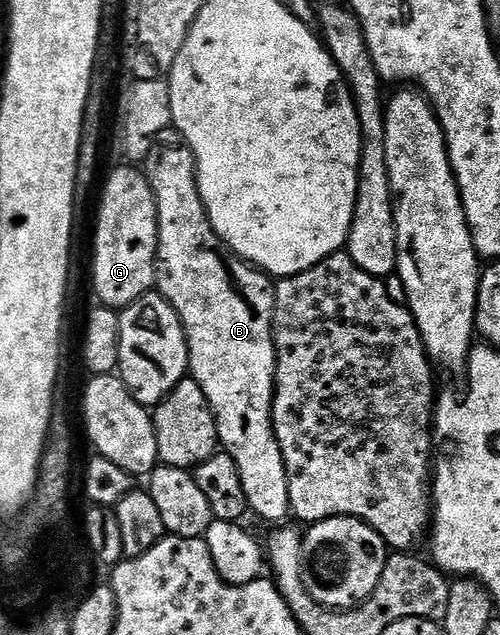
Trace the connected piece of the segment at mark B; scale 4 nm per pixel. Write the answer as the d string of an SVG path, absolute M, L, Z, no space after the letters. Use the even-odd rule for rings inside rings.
M157 144L152 147L152 151L149 152L148 157L146 159L146 167L148 166L148 170L146 169L146 177L150 185L152 185L152 191L154 192L154 196L156 197L156 215L158 216L158 236L160 237L160 249L158 251L158 266L162 271L162 277L158 282L158 290L159 293L167 300L172 307L176 310L176 315L180 317L180 322L184 326L184 334L188 337L188 365L190 367L190 377L195 380L196 383L202 388L202 392L206 396L206 400L212 406L212 415L216 417L216 431L218 432L218 436L220 437L220 446L222 447L223 453L229 454L229 456L234 460L234 464L238 464L238 472L242 476L242 488L246 492L246 500L248 501L249 511L254 515L257 514L258 517L261 518L264 522L276 522L272 524L284 524L289 521L290 511L292 509L292 505L290 504L290 488L288 487L288 477L286 476L286 468L284 467L284 457L282 456L282 452L280 451L280 445L278 444L278 440L276 439L276 435L272 433L272 395L274 393L274 387L276 385L276 345L274 344L274 340L272 339L272 317L274 316L274 293L270 292L273 289L274 282L269 275L253 268L249 263L245 262L244 259L240 258L238 255L232 253L231 250L228 249L227 246L221 242L220 237L216 235L216 229L210 224L210 220L208 219L208 213L206 212L206 208L204 207L204 201L202 200L202 196L200 195L200 189L198 188L198 184L196 183L196 157L192 154L191 150L185 148L183 145L180 146L163 146L163 144Z

